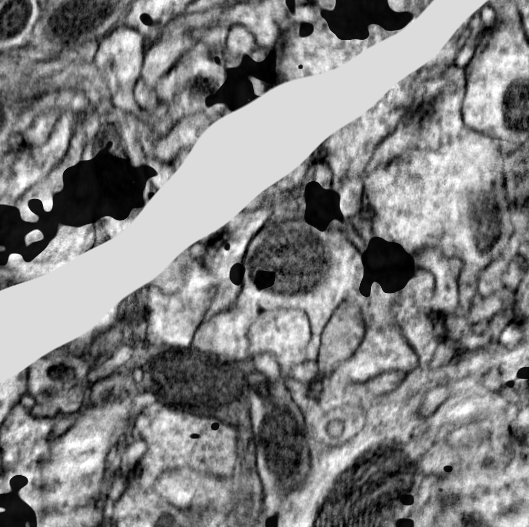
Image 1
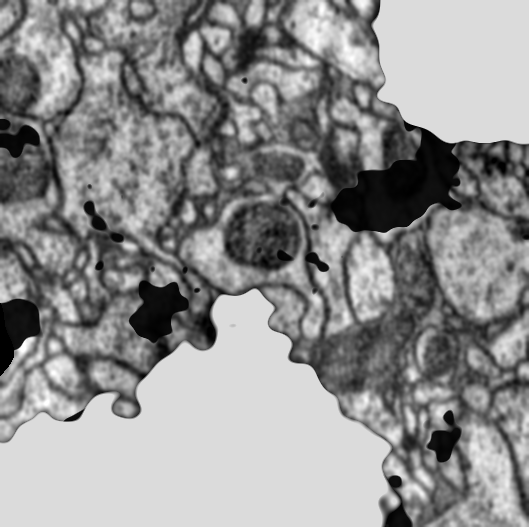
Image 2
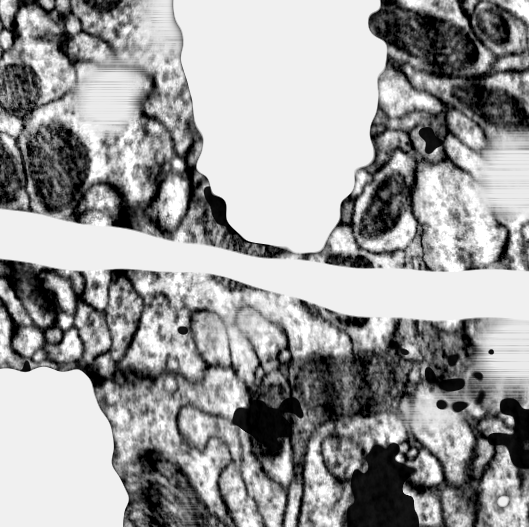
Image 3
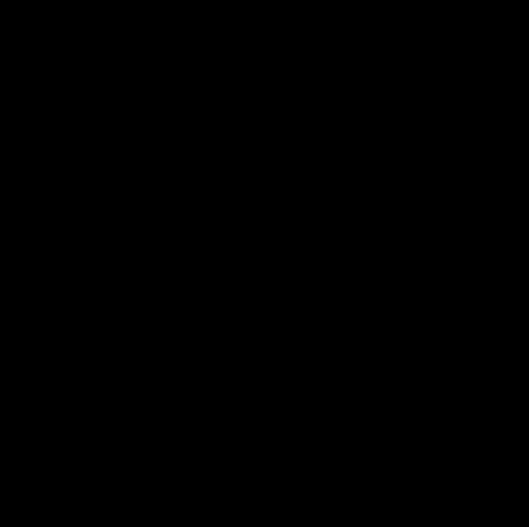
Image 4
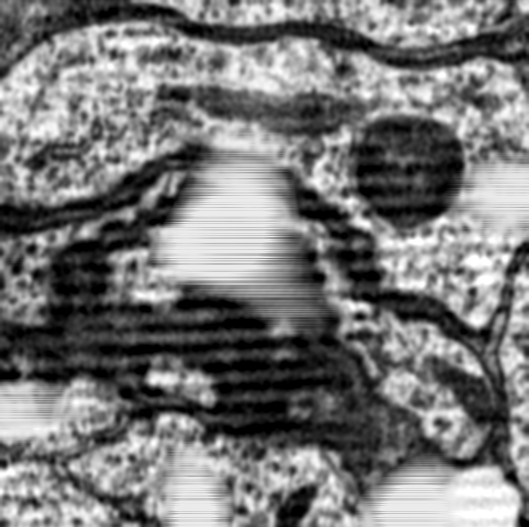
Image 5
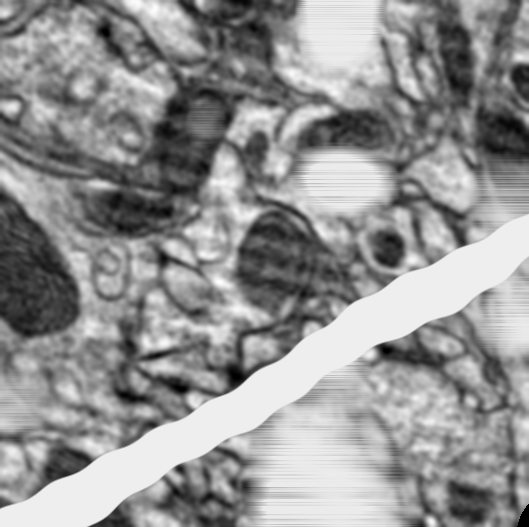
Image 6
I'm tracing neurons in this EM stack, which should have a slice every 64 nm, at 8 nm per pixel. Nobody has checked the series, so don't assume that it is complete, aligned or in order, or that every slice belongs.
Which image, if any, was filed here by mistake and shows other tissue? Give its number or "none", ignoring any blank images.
5

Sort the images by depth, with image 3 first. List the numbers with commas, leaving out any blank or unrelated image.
3, 6, 1, 2

